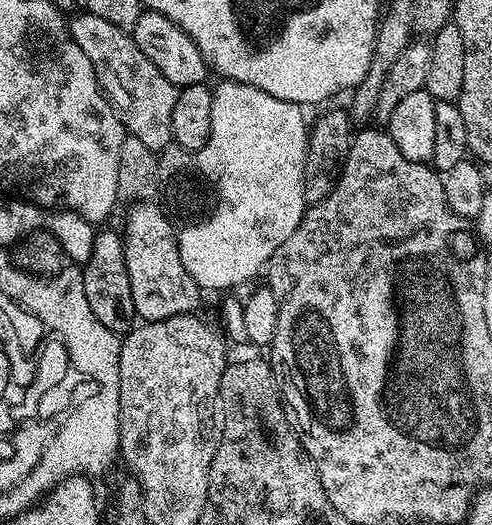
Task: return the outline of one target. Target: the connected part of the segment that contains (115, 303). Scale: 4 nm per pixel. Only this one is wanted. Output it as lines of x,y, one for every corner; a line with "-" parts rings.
99,228
94,235
92,255
81,266
84,275
84,295
92,306
92,315
108,327
108,331
125,335
134,328
136,314
132,303
132,283
128,279
128,263
124,259
124,237
114,229

